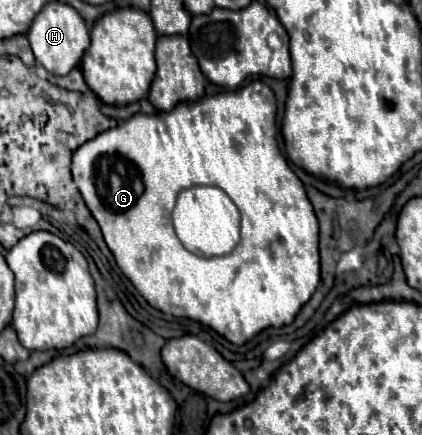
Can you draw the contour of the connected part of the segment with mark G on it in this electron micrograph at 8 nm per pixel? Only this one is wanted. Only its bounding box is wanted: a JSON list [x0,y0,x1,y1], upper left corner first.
[73,81,319,345]

